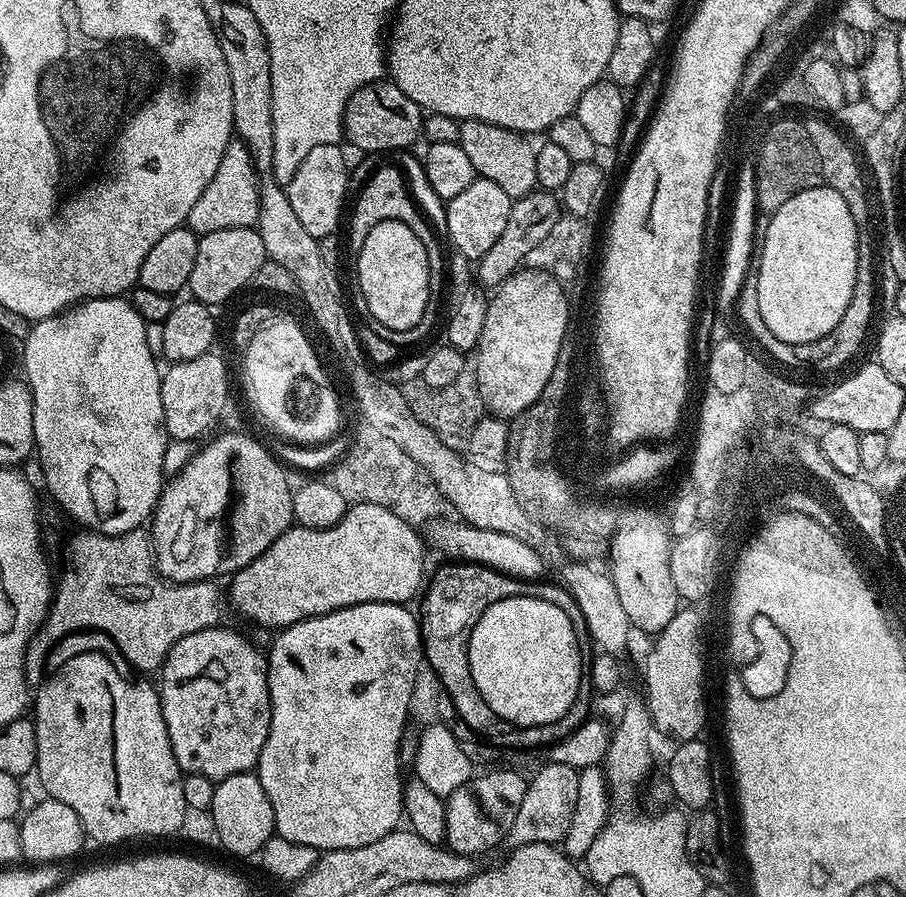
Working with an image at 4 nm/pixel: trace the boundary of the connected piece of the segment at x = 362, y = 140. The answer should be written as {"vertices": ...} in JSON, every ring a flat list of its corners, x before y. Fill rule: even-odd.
{"vertices":[[373,82,360,88,350,98,344,111,344,134,347,143,364,152,394,152,411,149,411,144,421,139,425,113,414,102,406,98,402,90,391,82]]}

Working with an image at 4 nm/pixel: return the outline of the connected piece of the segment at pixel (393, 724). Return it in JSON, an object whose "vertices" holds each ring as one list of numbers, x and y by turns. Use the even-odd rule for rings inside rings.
{"vertices":[[355,604,349,608,339,608,325,616,311,616,289,628,281,628,275,633,276,641,272,649,267,649,268,657,268,693,272,717,270,718,270,734,266,738,266,746,262,746,262,754,258,765,258,775,262,782,262,790,266,790,266,798,270,798,270,806,276,819,275,835,286,838,302,846,314,846,321,850,333,848,352,848,369,846,384,835,398,828,404,811,404,785,400,780,400,739,406,731,410,720,412,695,416,687,416,675,422,668,422,624,411,612,411,607,403,604]]}

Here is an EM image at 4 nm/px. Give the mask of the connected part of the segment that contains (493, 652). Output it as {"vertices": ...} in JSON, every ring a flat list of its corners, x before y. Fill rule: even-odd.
{"vertices":[[515,596,494,602,467,633,474,686,505,725,535,730,558,722,578,694,579,642,569,616,554,602]]}

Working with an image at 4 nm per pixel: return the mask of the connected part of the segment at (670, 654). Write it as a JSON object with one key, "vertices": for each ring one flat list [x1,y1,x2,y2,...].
{"vertices":[[681,607,674,618,666,622,664,629,653,639,653,650,642,670,644,684,648,687,646,697,655,731,673,736,673,741,676,742,695,740,704,728,704,656,700,653,700,616,692,608,695,607]]}

